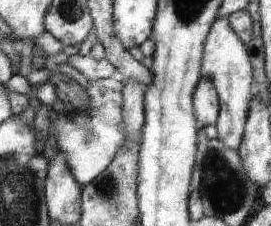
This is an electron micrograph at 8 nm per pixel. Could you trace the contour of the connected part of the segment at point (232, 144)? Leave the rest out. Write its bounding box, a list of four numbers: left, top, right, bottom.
[202,17,254,151]

